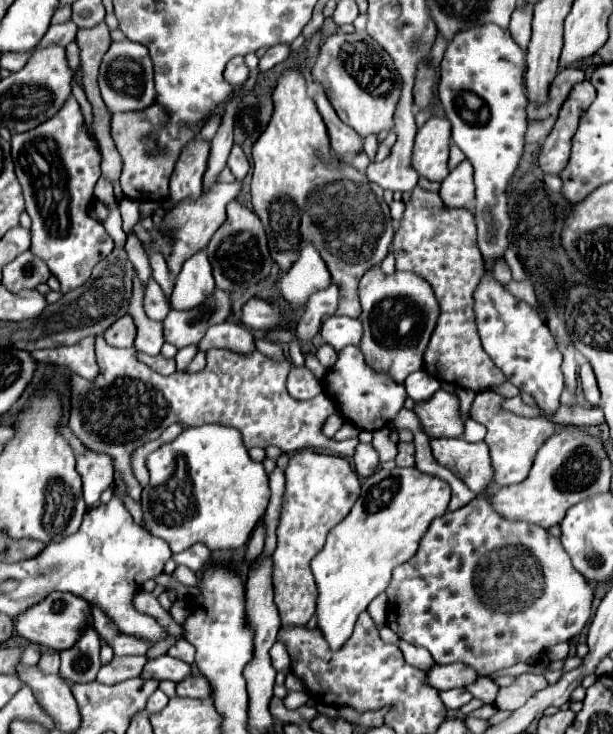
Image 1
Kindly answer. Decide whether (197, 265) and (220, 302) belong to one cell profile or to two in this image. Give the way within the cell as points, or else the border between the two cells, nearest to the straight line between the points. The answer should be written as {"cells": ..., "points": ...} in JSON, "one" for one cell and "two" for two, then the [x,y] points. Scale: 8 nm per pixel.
{"cells":"two","points":[[171,310],[195,310],[198,306],[204,305],[204,302],[209,297],[212,297],[212,294],[217,289]]}

